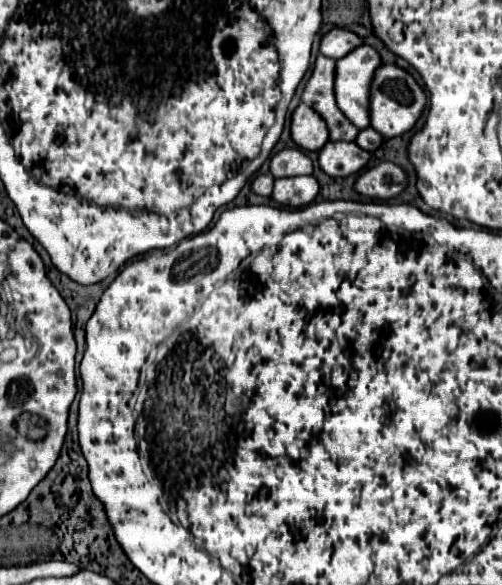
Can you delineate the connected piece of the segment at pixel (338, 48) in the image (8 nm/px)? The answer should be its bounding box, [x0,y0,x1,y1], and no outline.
[321,29,363,59]

